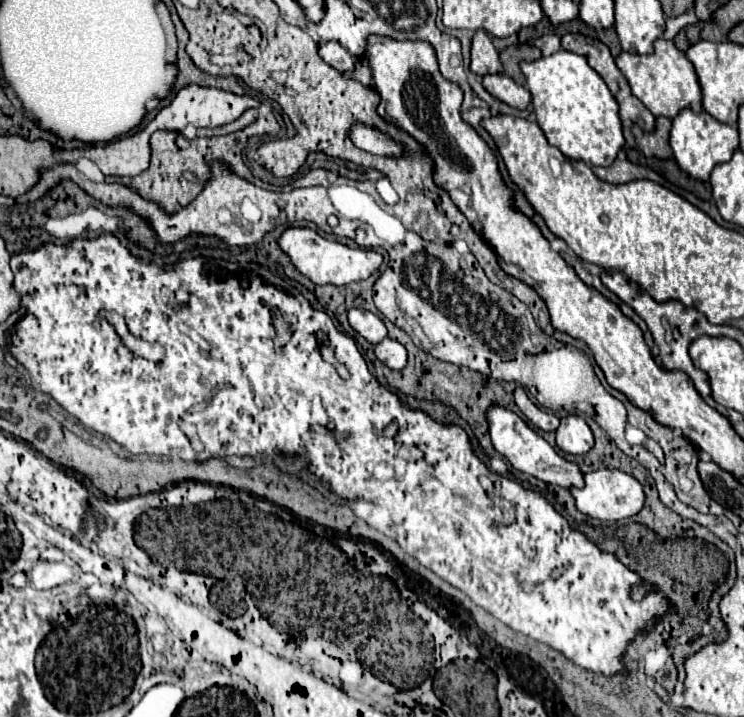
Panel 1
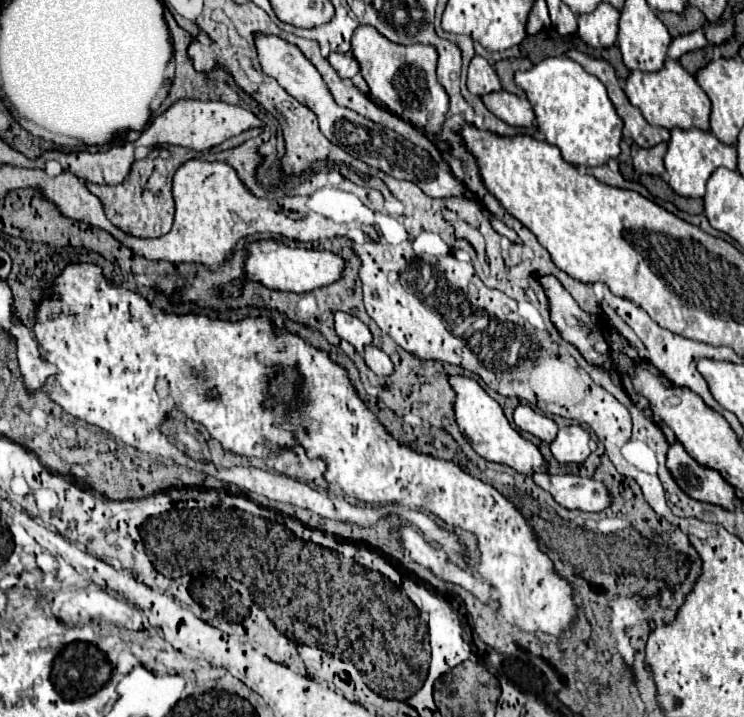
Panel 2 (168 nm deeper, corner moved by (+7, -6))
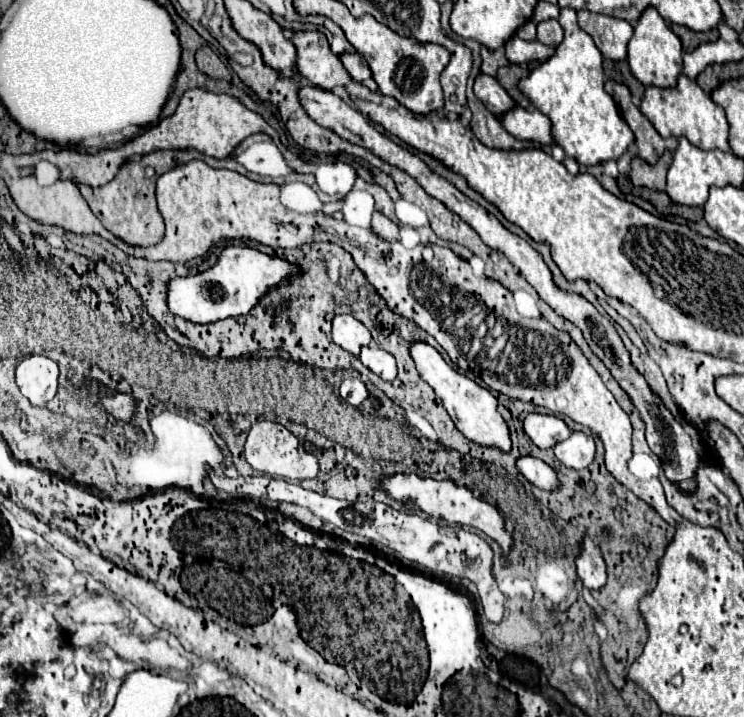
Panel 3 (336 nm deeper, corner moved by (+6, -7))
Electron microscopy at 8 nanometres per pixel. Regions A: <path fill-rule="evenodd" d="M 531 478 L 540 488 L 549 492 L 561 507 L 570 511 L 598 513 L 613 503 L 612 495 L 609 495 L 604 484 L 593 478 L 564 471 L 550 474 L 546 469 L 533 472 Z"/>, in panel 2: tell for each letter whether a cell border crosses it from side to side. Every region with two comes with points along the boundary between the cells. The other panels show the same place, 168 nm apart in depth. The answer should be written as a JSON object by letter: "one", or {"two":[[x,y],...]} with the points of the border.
{"A":"one"}

